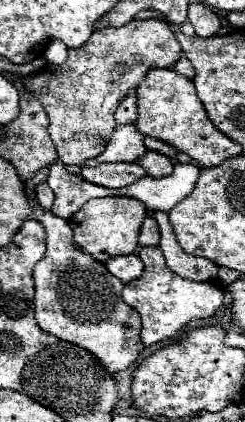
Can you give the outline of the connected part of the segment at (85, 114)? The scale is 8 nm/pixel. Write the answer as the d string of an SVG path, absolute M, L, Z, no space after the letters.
M155 18L131 20L121 28L93 32L85 46L69 50L63 66L47 64L35 76L25 76L21 82L27 92L41 98L59 160L83 166L89 158L95 158L105 150L117 126L113 118L117 104L141 84L151 68L169 68L179 58L181 46L167 22Z

